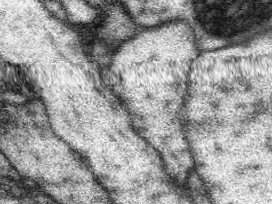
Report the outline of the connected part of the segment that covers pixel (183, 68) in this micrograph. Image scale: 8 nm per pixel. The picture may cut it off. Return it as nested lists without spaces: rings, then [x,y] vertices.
[[[170,20],[155,28],[141,28],[112,52],[106,67],[110,75],[109,87],[128,109],[133,129],[161,153],[165,172],[181,187],[187,187],[185,179],[193,167],[193,155],[189,153],[179,119],[187,95],[189,67],[199,55],[193,39],[195,34],[189,25],[179,20]]]

